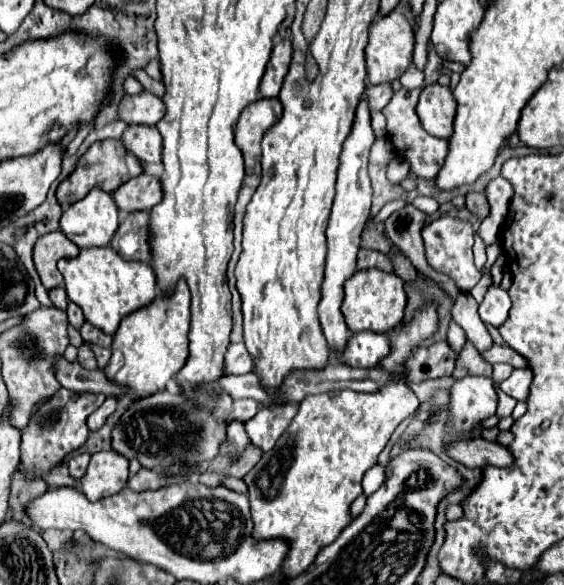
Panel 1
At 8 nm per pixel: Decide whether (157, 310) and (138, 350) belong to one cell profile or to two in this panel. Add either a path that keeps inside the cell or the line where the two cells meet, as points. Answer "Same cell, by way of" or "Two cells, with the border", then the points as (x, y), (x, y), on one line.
Same cell, by way of (151, 332)

